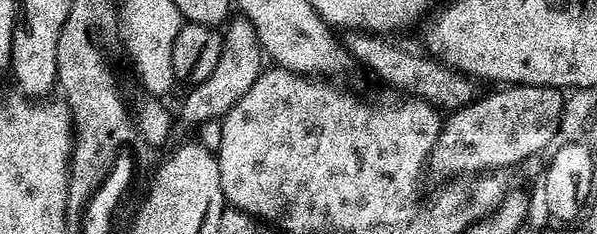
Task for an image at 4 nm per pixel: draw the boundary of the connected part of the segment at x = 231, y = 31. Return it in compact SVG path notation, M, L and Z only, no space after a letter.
M244 16L230 17L223 30L219 64L215 64L215 72L211 72L207 80L196 83L192 87L193 91L181 102L182 124L200 128L205 122L216 122L224 118L225 113L235 103L243 100L247 88L251 88L251 84L255 84L255 80L261 75L263 69L261 58L263 62L263 51L251 20Z

